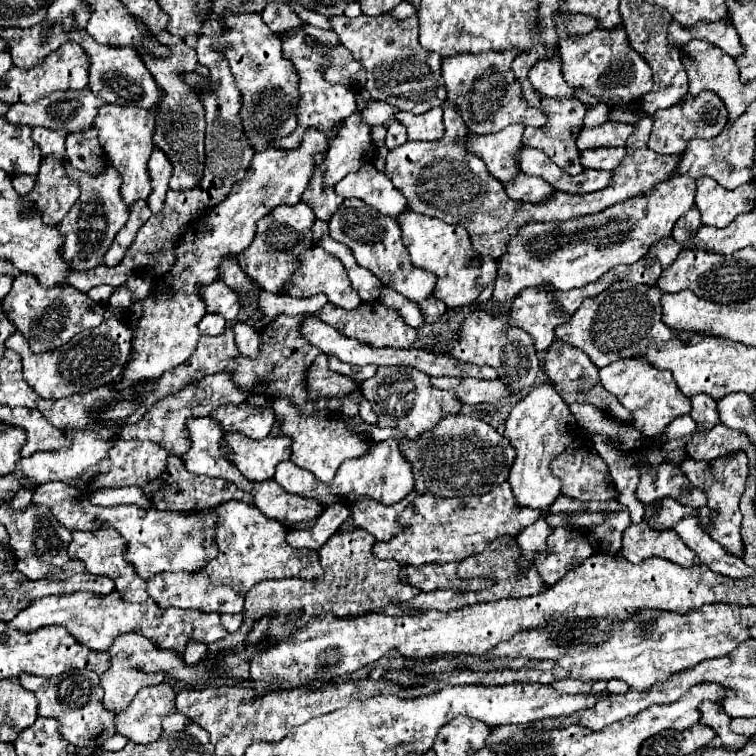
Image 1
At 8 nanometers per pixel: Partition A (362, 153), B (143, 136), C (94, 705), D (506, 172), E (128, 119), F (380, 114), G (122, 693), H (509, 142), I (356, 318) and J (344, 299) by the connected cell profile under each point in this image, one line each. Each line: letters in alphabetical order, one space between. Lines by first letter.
A
B E
C
D H
F
G
I
J

